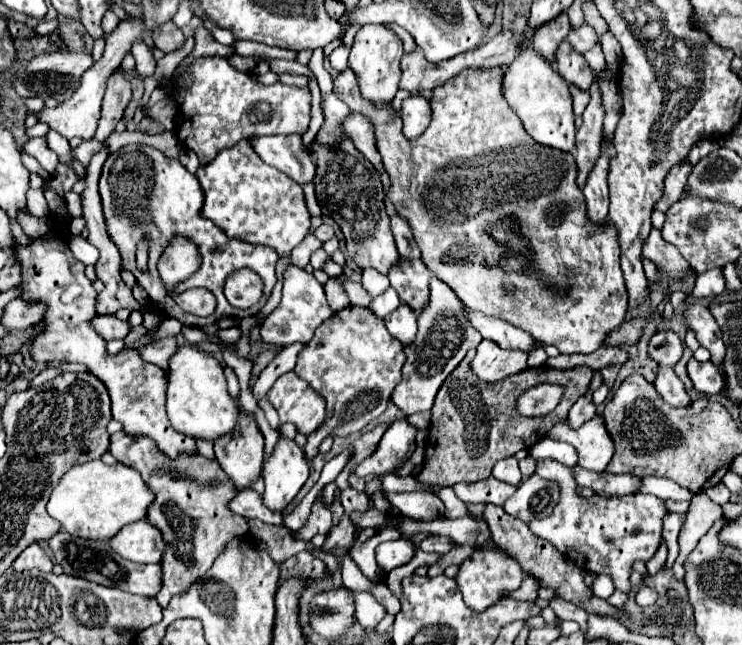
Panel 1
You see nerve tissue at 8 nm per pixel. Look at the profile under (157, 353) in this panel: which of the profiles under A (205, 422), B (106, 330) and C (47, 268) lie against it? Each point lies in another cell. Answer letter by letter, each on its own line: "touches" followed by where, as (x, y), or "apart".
A: touches (170, 358)
B: apart
C: touches (150, 362)

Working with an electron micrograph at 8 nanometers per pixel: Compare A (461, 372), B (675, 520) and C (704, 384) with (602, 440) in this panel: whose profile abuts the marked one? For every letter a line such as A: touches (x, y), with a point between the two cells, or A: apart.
A: touches (553, 424)
B: apart
C: apart

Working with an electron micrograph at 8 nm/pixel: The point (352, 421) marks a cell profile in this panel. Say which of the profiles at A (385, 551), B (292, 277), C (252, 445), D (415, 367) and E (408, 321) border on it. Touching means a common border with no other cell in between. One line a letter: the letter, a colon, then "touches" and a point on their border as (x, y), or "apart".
A: apart
B: touches (317, 328)
C: apart
D: touches (401, 372)
E: touches (391, 334)

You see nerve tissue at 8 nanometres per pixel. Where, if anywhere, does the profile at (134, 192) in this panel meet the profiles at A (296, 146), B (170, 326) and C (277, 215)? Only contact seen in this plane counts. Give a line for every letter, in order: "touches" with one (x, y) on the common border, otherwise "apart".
A: apart
B: touches (177, 319)
C: touches (222, 230)

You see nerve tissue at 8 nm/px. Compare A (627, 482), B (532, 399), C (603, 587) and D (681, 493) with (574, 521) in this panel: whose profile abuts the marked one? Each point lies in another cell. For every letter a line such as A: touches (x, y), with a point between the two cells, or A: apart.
A: touches (616, 495)
B: apart
C: touches (611, 577)
D: touches (652, 494)

